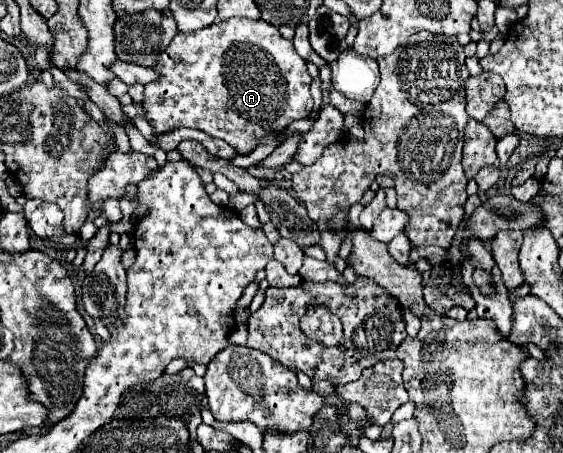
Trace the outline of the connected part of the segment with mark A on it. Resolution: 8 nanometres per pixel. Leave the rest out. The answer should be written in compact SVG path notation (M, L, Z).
M230 18L192 34L176 34L160 54L154 70L158 72L158 80L144 86L142 108L156 136L186 126L228 142L236 154L250 154L264 136L280 134L290 122L306 118L312 110L312 78L306 62L296 54L292 40L286 40L278 28L264 20Z

